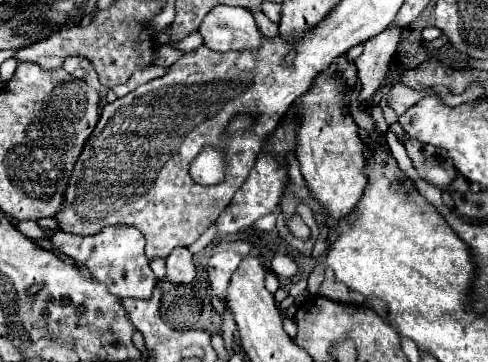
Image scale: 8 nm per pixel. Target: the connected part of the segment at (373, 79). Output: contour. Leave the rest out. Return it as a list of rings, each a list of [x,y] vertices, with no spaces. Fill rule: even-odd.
[[[392,25],[364,43],[364,53],[356,59],[358,81],[362,85],[360,99],[366,99],[368,95],[376,93],[378,87],[382,87],[394,51],[398,47],[398,39],[400,39],[400,29]]]

